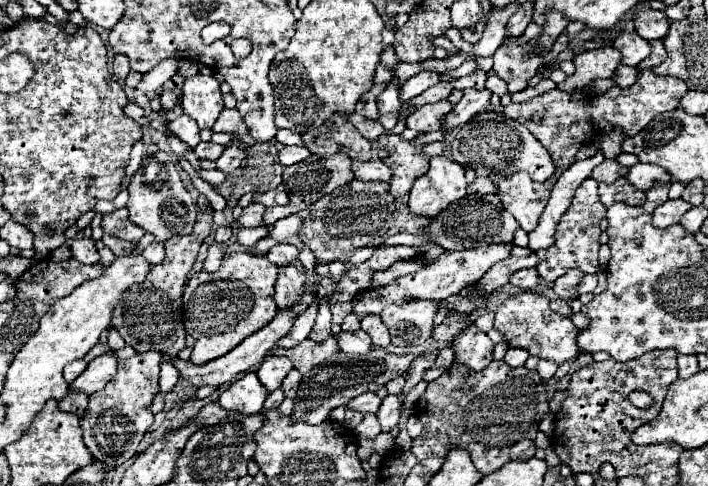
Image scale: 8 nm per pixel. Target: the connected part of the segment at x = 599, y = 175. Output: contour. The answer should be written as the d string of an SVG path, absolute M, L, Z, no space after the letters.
M604 160L600 166L594 168L592 178L598 182L614 182L626 174L626 168L620 166L616 160Z

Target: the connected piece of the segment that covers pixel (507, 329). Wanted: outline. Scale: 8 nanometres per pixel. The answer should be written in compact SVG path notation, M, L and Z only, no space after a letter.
M524 292L524 294L518 294L518 296L506 298L496 310L494 328L500 330L506 336L508 346L524 348L532 356L538 356L538 358L544 358L544 360L552 360L558 366L562 366L564 362L574 360L580 354L580 350L576 346L578 328L574 326L570 316L562 316L562 314L550 312L546 296Z

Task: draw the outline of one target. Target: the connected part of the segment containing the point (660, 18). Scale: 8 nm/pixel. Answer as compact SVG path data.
M646 10L646 12L640 12L636 18L634 18L634 24L636 24L636 32L644 38L644 40L658 40L658 38L664 38L668 34L668 26L670 26L670 20L666 18L664 12L660 10Z

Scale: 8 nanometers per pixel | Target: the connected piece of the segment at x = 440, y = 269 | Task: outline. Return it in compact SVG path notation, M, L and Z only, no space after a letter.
M512 242L508 244L482 244L482 246L476 246L476 248L470 248L470 250L460 250L460 252L450 252L446 250L438 262L426 266L424 270L416 272L416 274L410 274L410 276L404 276L388 286L382 286L378 290L370 290L362 296L362 300L358 300L354 304L354 312L358 314L358 318L364 318L366 314L380 314L380 310L384 306L388 306L390 302L394 304L400 304L402 300L406 298L420 298L420 300L444 300L456 292L460 292L462 288L466 288L468 284L472 282L478 282L496 262L508 258L512 254Z

